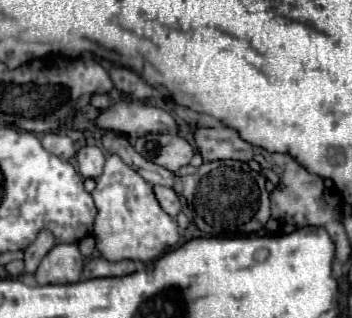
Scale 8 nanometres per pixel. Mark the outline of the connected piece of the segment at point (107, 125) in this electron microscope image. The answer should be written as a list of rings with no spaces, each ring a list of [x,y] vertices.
[[[119,101],[101,111],[95,125],[103,131],[115,131],[137,139],[147,133],[177,133],[177,123],[173,125],[173,121],[169,113],[149,107],[145,101]]]

